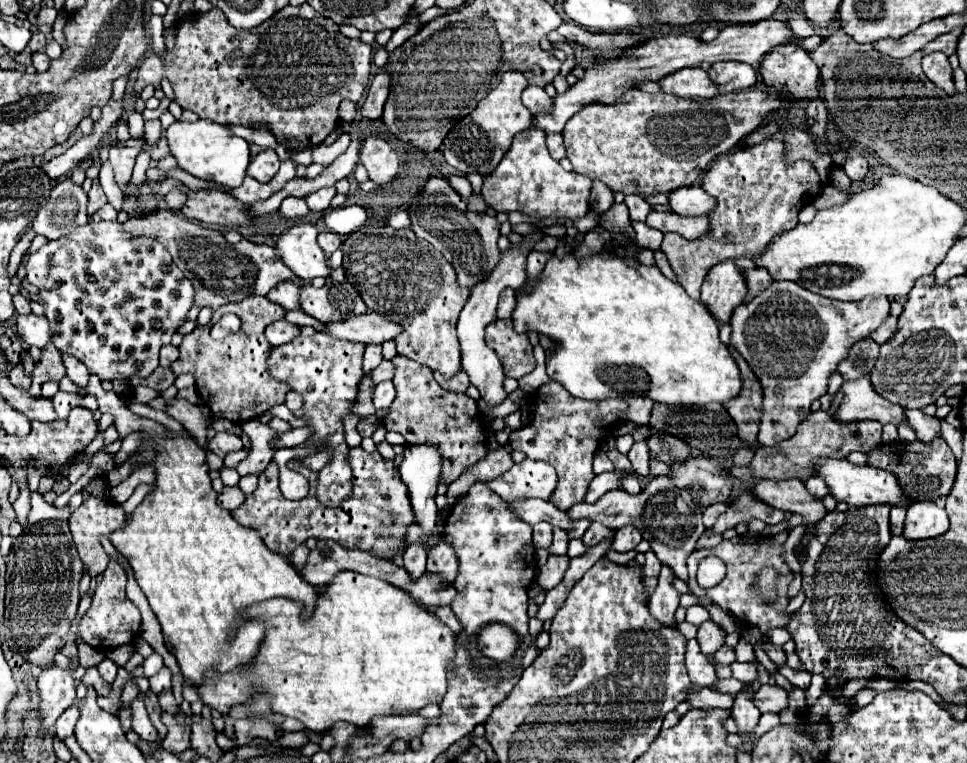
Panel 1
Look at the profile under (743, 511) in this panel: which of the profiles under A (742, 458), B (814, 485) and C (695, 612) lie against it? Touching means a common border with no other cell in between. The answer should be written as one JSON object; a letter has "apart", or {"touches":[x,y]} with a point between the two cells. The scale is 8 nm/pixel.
{"A":"apart","B":"apart","C":"apart"}

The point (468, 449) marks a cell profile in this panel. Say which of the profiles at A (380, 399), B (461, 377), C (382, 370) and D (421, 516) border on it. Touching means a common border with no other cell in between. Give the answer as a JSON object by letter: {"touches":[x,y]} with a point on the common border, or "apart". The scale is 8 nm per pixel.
{"A":{"touches":[395,394]},"B":{"touches":[443,387]},"C":{"touches":[395,369]},"D":{"touches":[435,450]}}

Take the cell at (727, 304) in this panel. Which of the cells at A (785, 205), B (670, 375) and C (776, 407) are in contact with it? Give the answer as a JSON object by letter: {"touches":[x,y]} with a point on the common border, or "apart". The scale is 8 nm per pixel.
{"A":{"touches":[707,275]},"B":{"touches":[709,310]},"C":{"touches":[734,310]}}

